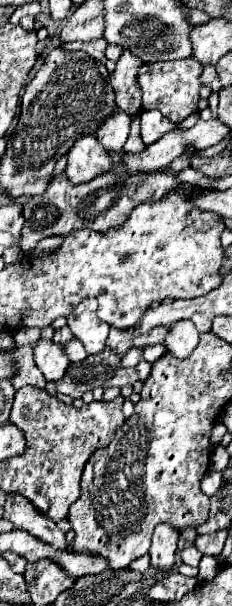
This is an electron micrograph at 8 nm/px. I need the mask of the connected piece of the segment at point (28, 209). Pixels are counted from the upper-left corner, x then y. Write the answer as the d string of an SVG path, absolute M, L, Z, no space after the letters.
M156 171L156 173L106 173L88 183L74 185L68 183L66 175L58 175L50 181L48 191L44 195L36 195L24 203L24 227L22 227L22 251L30 251L40 239L50 235L70 235L76 229L94 229L94 231L108 231L112 227L120 227L132 209L140 203L152 203L162 199L168 191L176 189L180 183L174 179L174 173Z

